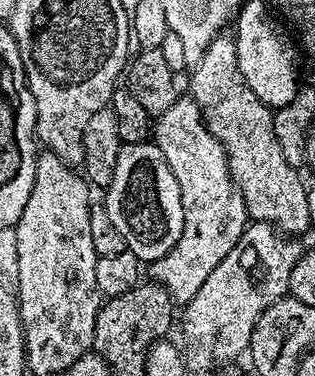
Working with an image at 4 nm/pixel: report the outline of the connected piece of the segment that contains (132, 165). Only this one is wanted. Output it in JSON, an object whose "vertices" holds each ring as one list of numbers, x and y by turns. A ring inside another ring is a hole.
{"vertices":[[128,143,116,157,116,171,104,189,108,218,124,237,126,249,139,261,164,257,180,241,184,229,184,205,180,201,180,185,172,177,172,169,164,161,160,149,153,143]]}

